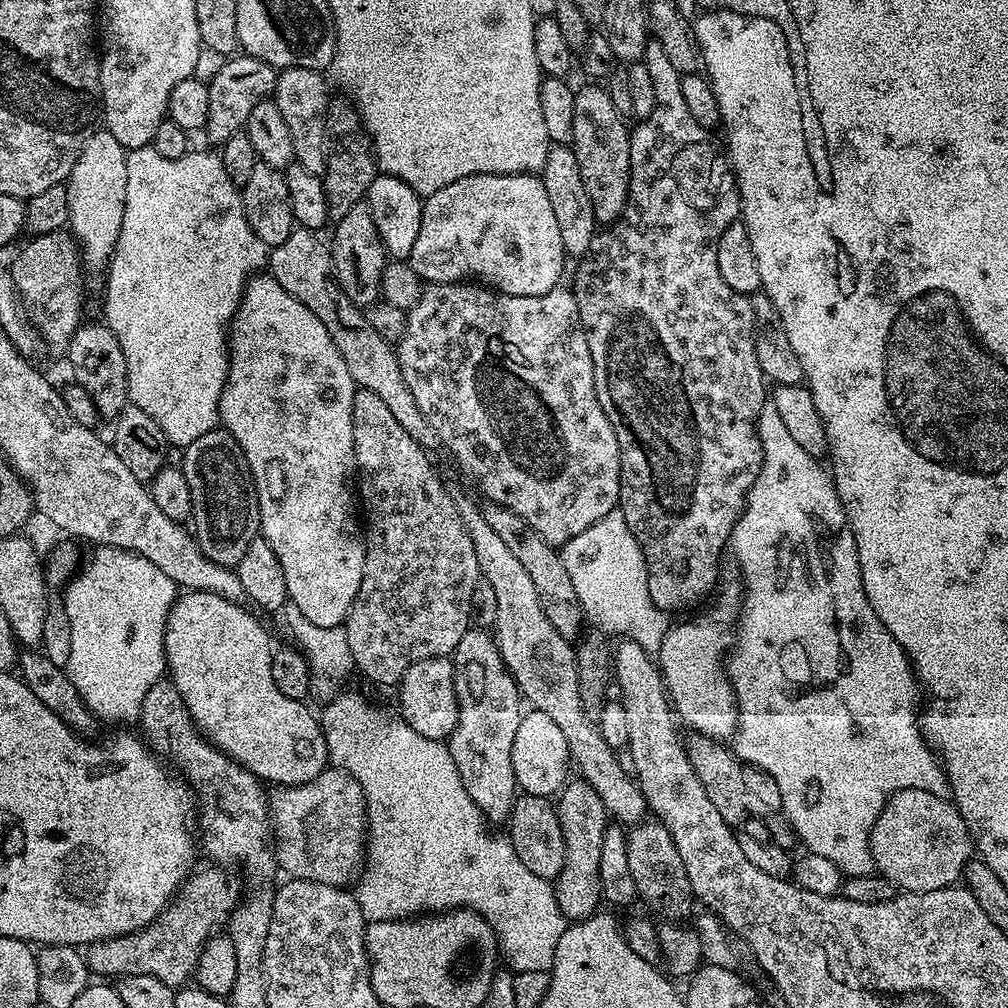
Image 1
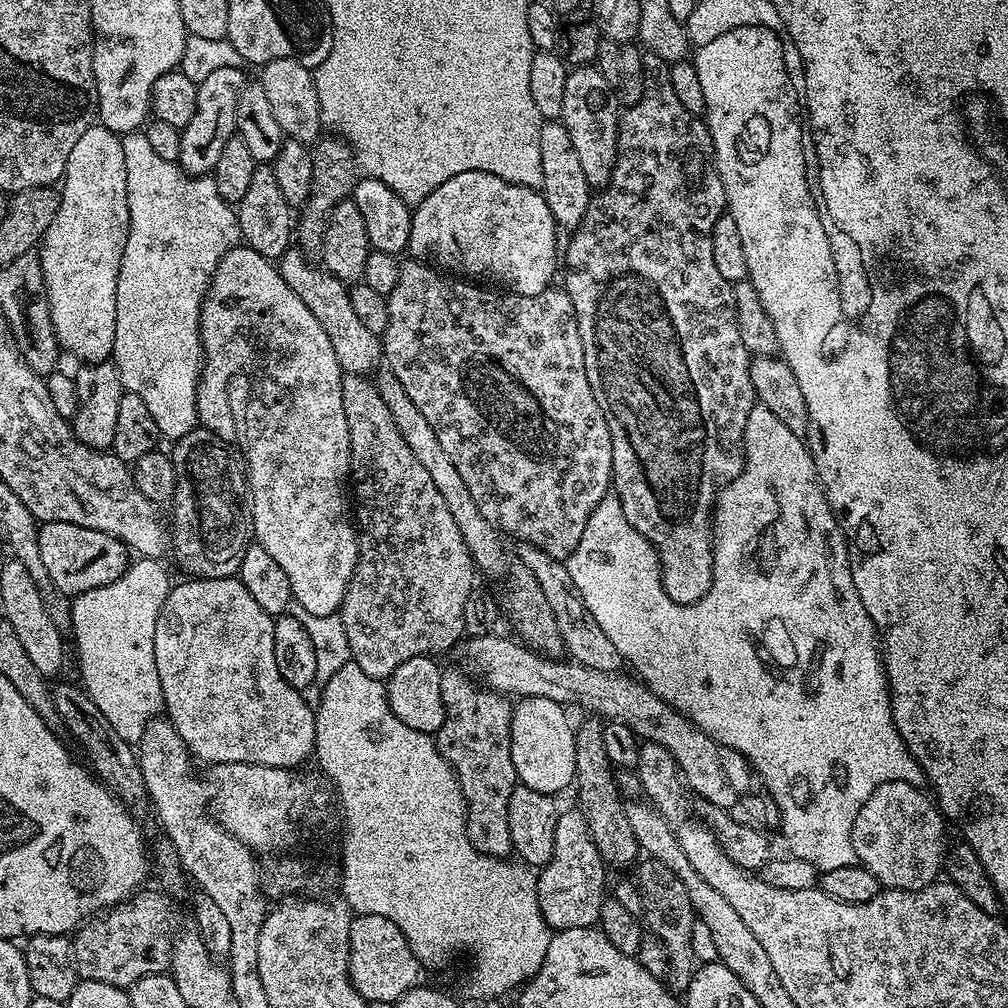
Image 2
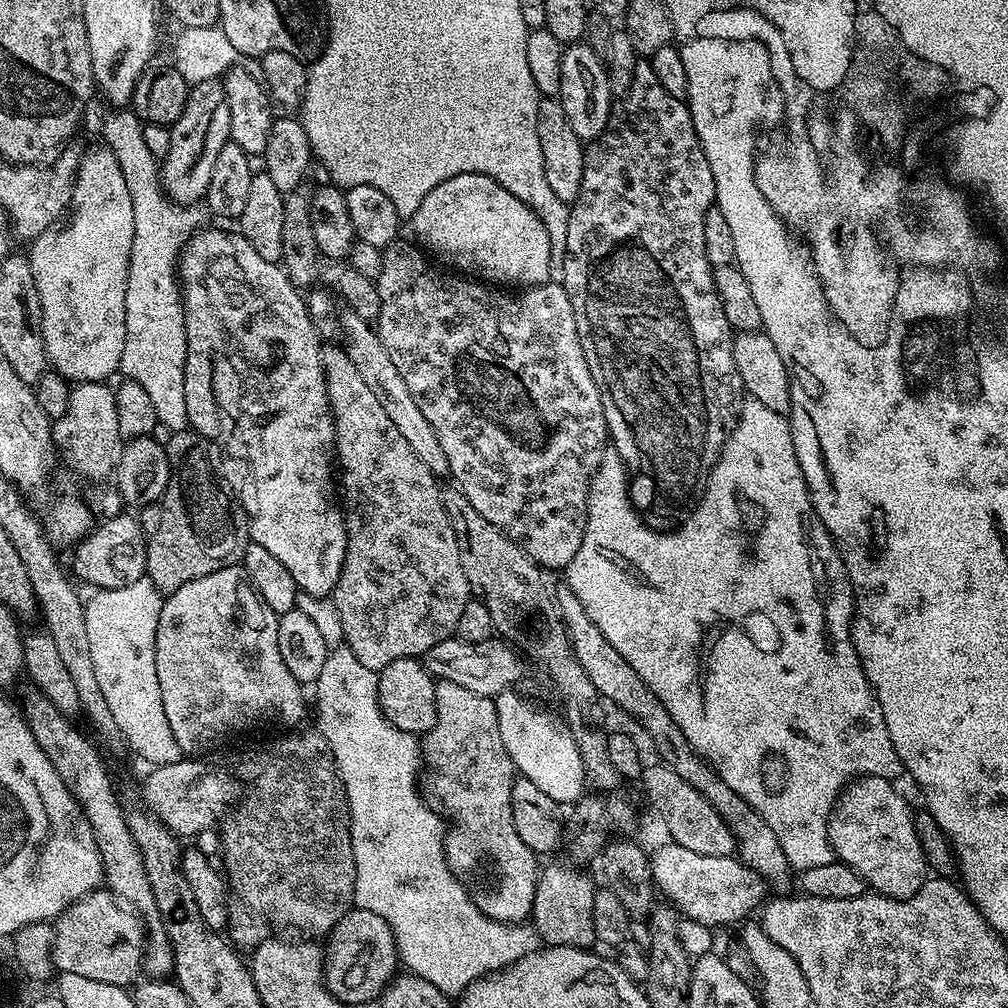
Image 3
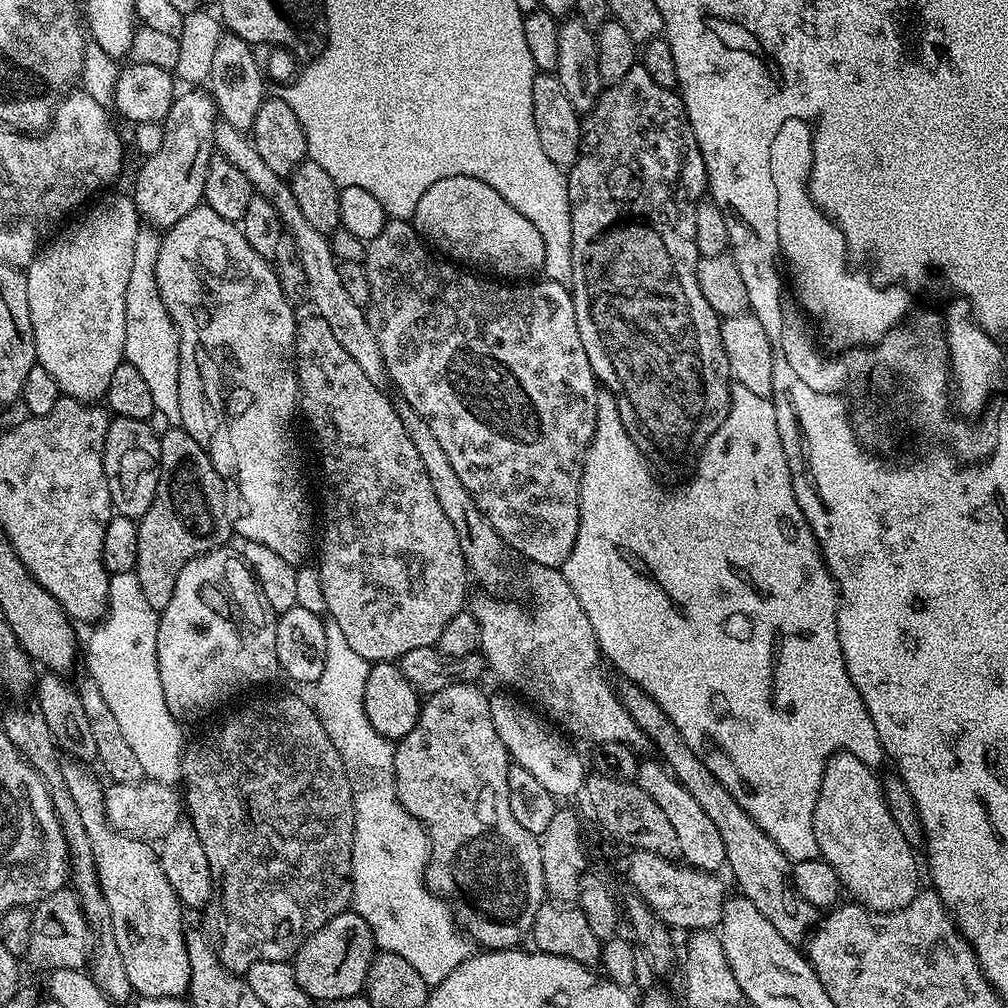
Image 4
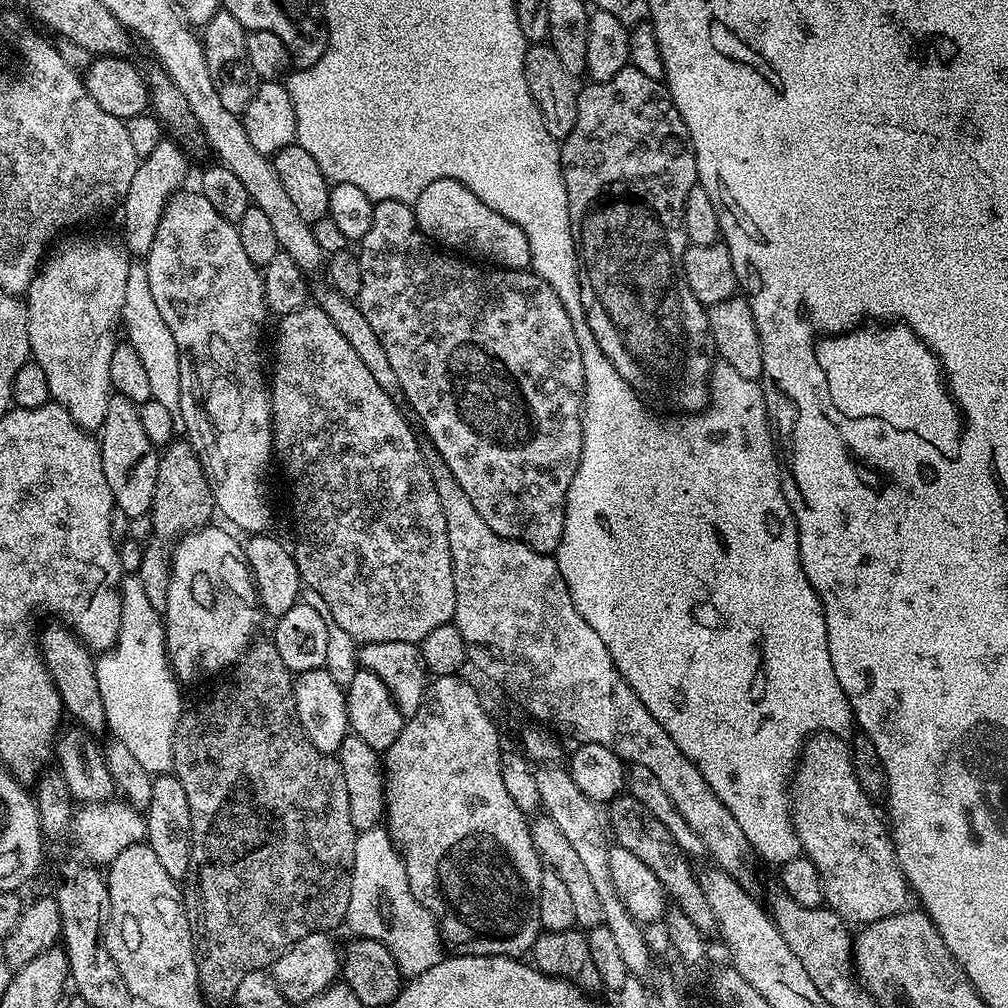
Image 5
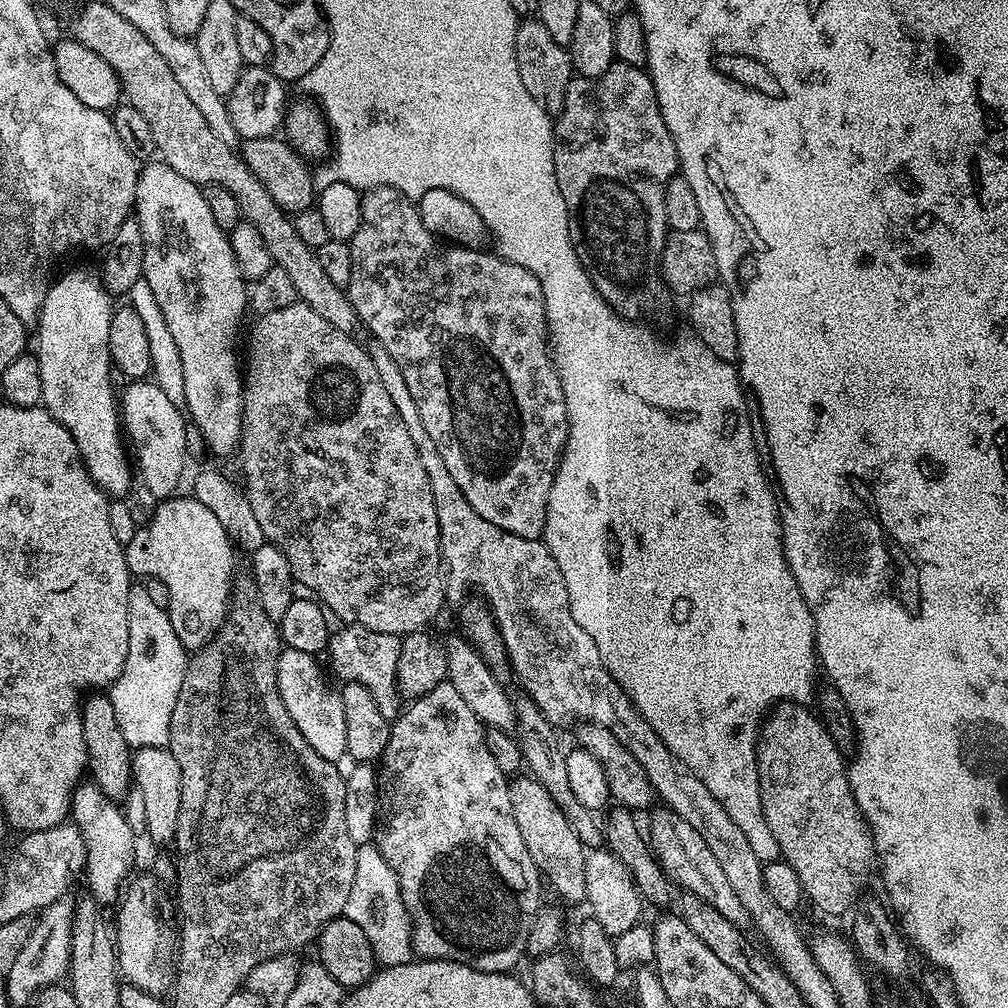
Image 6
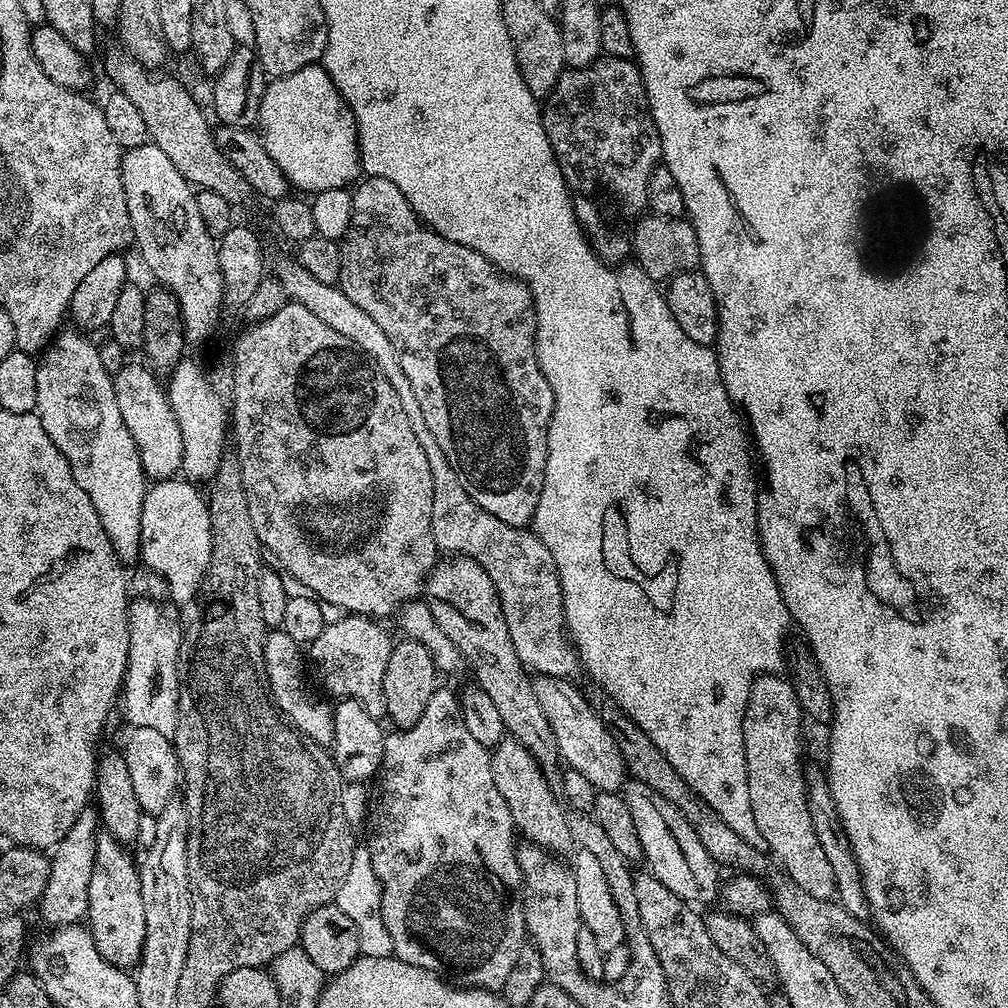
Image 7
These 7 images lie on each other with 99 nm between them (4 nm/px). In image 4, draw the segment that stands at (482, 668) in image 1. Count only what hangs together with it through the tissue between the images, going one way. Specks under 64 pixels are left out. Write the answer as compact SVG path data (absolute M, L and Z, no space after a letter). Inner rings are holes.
M453 682L421 703L418 722L414 726L414 730L410 730L410 734L406 734L406 738L402 738L395 745L396 797L402 802L404 809L428 831L430 851L424 864L424 880L428 883L428 889L431 892L444 897L451 904L452 914L456 918L456 925L460 931L468 937L473 945L480 944L476 946L484 950L514 948L521 943L520 939L523 936L525 939L531 933L534 918L540 907L546 902L544 875L542 874L542 850L537 836L523 828L518 823L518 818L514 818L514 814L510 810L510 790L506 786L510 757L502 738L498 738L498 730L494 730L494 718L490 718L489 693L476 687L480 686L472 682Z

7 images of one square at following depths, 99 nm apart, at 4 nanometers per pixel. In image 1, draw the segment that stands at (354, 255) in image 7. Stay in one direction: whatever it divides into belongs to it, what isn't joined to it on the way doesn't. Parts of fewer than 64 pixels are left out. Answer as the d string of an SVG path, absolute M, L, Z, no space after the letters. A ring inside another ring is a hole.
M472 282L428 284L421 291L418 302L414 302L414 306L407 309L407 314L404 337L395 345L402 378L406 386L410 386L410 394L414 394L414 402L418 402L418 410L436 432L437 441L448 447L448 452L456 459L457 466L476 483L476 488L485 496L485 501L518 514L518 518L525 520L547 544L553 546L567 544L575 536L594 526L594 522L598 522L603 516L614 511L620 502L618 438L596 397L594 366L578 314L578 302L567 287L557 286L546 294L537 296L506 296L491 287L477 286Z

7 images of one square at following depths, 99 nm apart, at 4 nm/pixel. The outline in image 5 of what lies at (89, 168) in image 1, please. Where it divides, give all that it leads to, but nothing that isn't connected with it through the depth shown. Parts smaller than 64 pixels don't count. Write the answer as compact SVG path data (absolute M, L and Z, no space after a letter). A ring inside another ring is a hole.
M72 236L69 240L63 240L47 253L26 293L28 333L32 343L31 359L42 366L46 382L50 382L51 399L63 406L66 414L74 418L79 428L95 433L103 426L107 400L113 394L110 357L114 355L118 343L116 332L122 324L130 256L119 243L107 244L92 236Z

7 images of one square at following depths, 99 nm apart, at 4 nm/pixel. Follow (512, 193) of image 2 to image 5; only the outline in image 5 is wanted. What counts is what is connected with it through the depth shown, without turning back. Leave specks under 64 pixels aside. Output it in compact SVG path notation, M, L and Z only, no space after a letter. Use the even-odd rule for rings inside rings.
M442 178L438 182L430 182L430 186L426 186L422 194L418 194L414 211L416 225L429 241L453 253L463 254L477 261L485 260L488 263L485 265L495 266L500 270L524 270L532 263L530 242L526 234L522 234L522 230L514 226L510 218L502 218L498 210L490 210L490 206L486 206L482 198L478 198L458 180Z

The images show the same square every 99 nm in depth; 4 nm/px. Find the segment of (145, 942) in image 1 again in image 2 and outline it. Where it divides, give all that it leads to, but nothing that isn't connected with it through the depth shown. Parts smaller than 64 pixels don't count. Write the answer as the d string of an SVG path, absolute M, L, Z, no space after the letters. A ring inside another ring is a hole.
M141 891L139 894L123 900L115 908L109 908L95 918L83 923L71 937L72 960L76 964L76 975L80 980L106 982L115 988L125 990L132 987L138 978L158 976L169 971L172 962L172 919L176 912L172 909L172 900L160 892Z

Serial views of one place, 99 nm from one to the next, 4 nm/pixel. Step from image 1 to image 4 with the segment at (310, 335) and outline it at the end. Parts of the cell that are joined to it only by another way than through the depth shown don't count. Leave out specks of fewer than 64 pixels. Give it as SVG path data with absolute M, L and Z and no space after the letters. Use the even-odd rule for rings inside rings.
M201 206L163 233L156 259L156 285L180 339L180 424L207 450L221 476L236 475L245 512L235 517L235 535L241 541L262 542L286 562L303 565L309 559L308 551L313 551L314 536L312 540L308 488L292 449L292 419L298 416L300 402L295 362L298 316L278 286L275 267L250 247L233 221Z

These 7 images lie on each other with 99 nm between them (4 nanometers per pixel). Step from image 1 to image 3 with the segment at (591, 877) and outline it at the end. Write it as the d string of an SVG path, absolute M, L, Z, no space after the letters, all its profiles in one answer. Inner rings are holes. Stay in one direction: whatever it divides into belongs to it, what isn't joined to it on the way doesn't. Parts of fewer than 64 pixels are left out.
M575 863L543 865L534 890L530 923L537 937L548 946L574 946L591 949L597 943L594 934L594 898L597 885Z

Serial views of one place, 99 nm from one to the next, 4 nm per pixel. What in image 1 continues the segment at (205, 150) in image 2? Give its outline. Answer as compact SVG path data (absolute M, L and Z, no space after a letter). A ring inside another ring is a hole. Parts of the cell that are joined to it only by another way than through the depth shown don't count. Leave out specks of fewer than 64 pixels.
M236 54L225 59L224 65L212 80L207 81L208 93L210 94L210 114L206 135L212 146L219 146L230 138L230 134L241 131L244 124L250 118L250 110L261 98L273 95L276 84L277 69L271 64L262 62L258 58L247 54Z

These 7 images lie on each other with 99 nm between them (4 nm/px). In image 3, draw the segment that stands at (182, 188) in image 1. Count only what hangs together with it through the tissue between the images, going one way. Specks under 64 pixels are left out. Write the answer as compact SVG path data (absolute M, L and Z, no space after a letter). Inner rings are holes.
M112 110L104 120L103 143L114 154L114 158L118 158L118 166L122 166L122 178L126 178L126 190L130 190L130 202L134 202L134 246L130 250L130 270L126 282L126 342L119 371L124 372L127 379L138 382L142 390L146 390L154 406L156 422L165 423L173 430L184 430L189 427L184 393L184 363L188 351L178 261L182 245L205 223L205 213L200 213L196 206L173 204L165 196L158 162L150 154L150 150L146 150L146 142L142 138L143 129L144 124L140 117L132 110Z

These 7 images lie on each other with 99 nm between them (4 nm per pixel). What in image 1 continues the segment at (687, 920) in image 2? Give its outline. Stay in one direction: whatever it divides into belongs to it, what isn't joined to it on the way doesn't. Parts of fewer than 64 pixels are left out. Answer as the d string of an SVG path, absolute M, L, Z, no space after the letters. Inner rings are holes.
M644 818L639 823L632 824L626 835L626 859L630 874L634 878L639 903L644 903L650 911L657 912L661 921L687 921L687 916L693 915L694 897L686 866L682 862L682 854L678 854L678 846L674 846L670 830L666 830L666 826L655 818Z

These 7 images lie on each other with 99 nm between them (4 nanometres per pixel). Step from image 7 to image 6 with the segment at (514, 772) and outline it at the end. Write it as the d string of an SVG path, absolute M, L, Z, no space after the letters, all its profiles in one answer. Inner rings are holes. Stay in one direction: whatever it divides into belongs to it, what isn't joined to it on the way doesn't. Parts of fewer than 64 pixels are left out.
M517 775L509 783L508 789L510 790L510 806L514 806L514 818L518 821L518 831L522 833L522 842L526 842L526 850L530 850L530 858L541 877L546 881L547 887L549 884L565 900L565 902L563 901L565 905L583 905L588 898L586 892L586 846L580 841L578 834L574 834L574 826L570 826L566 814L562 814L558 802L554 802L554 798L550 798L548 791L538 781L533 780L531 775Z

